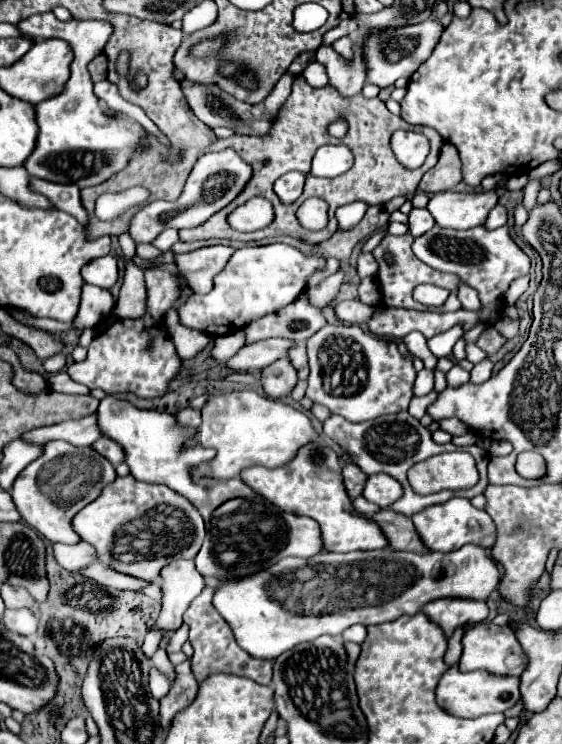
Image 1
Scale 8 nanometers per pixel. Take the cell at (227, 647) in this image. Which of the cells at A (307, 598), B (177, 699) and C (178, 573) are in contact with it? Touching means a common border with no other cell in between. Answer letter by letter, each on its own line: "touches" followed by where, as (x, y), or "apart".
A: touches (232, 630)
B: touches (193, 673)
C: touches (192, 601)

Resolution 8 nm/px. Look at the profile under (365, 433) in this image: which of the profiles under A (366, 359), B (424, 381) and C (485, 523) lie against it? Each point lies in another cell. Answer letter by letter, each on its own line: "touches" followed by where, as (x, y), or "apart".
A: touches (367, 419)
B: apart
C: touches (441, 503)

